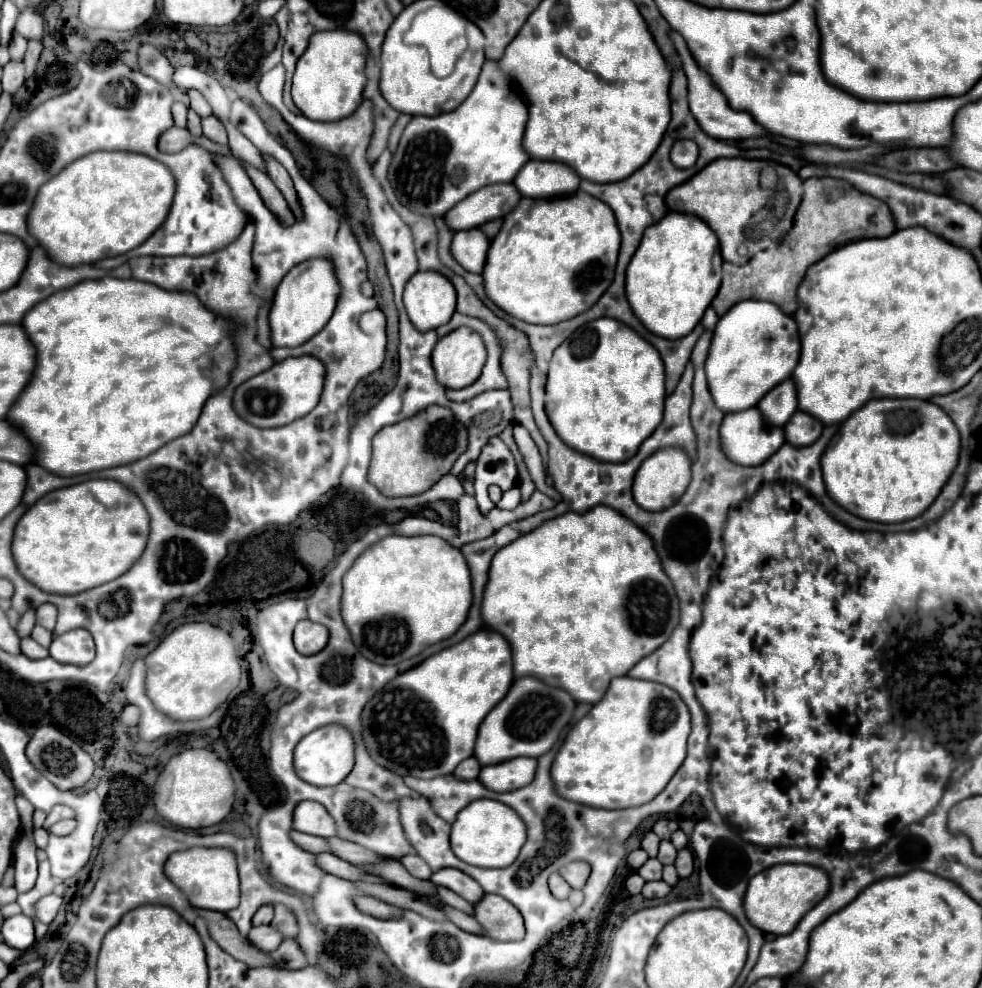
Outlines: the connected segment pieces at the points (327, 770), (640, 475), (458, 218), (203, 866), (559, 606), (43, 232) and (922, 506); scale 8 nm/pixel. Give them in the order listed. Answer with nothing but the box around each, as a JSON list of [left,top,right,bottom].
[[295,724,355,786],[633,448,691,512],[445,182,521,230],[165,848,239,912],[481,506,679,702],[29,152,175,266],[823,398,961,524]]

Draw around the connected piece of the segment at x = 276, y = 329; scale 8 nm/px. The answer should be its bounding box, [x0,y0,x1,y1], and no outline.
[269,258,341,346]

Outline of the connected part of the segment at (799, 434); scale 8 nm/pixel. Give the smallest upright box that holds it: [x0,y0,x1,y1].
[785,410,823,446]

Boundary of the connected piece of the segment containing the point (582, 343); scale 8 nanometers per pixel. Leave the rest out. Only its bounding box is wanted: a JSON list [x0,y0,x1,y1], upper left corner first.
[547,318,665,462]

